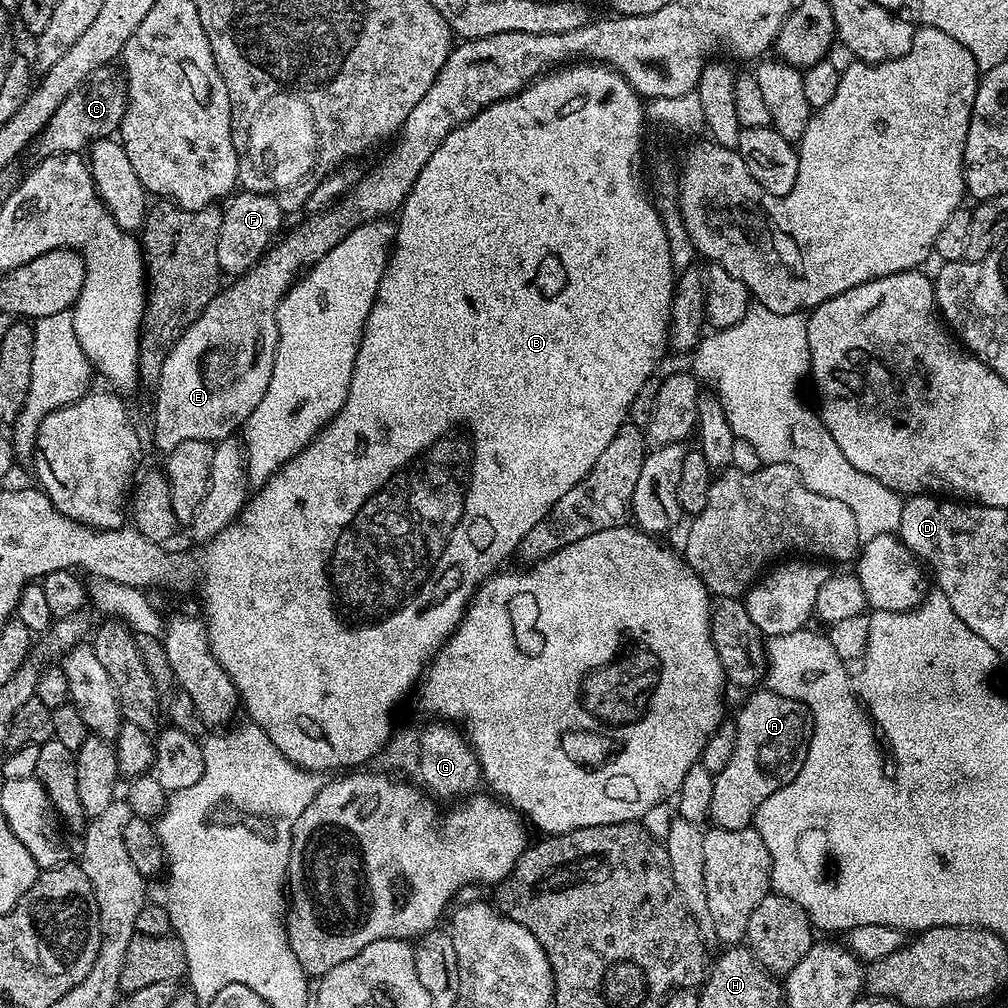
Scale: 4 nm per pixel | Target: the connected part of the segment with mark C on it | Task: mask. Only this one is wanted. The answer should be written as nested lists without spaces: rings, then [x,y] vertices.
[[[111,67],[100,68],[89,76],[87,83],[63,100],[62,106],[58,106],[50,122],[30,145],[30,152],[36,155],[37,161],[47,156],[79,153],[93,140],[107,139],[119,131],[127,108],[127,85],[113,70]]]

